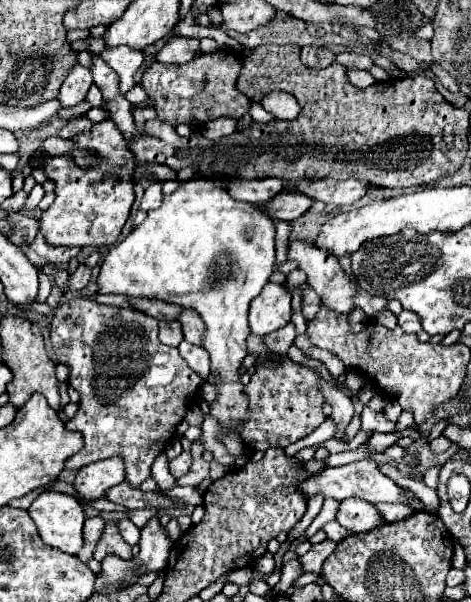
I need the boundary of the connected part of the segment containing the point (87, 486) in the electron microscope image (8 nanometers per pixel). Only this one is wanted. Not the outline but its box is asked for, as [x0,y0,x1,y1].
[73,458,125,504]

